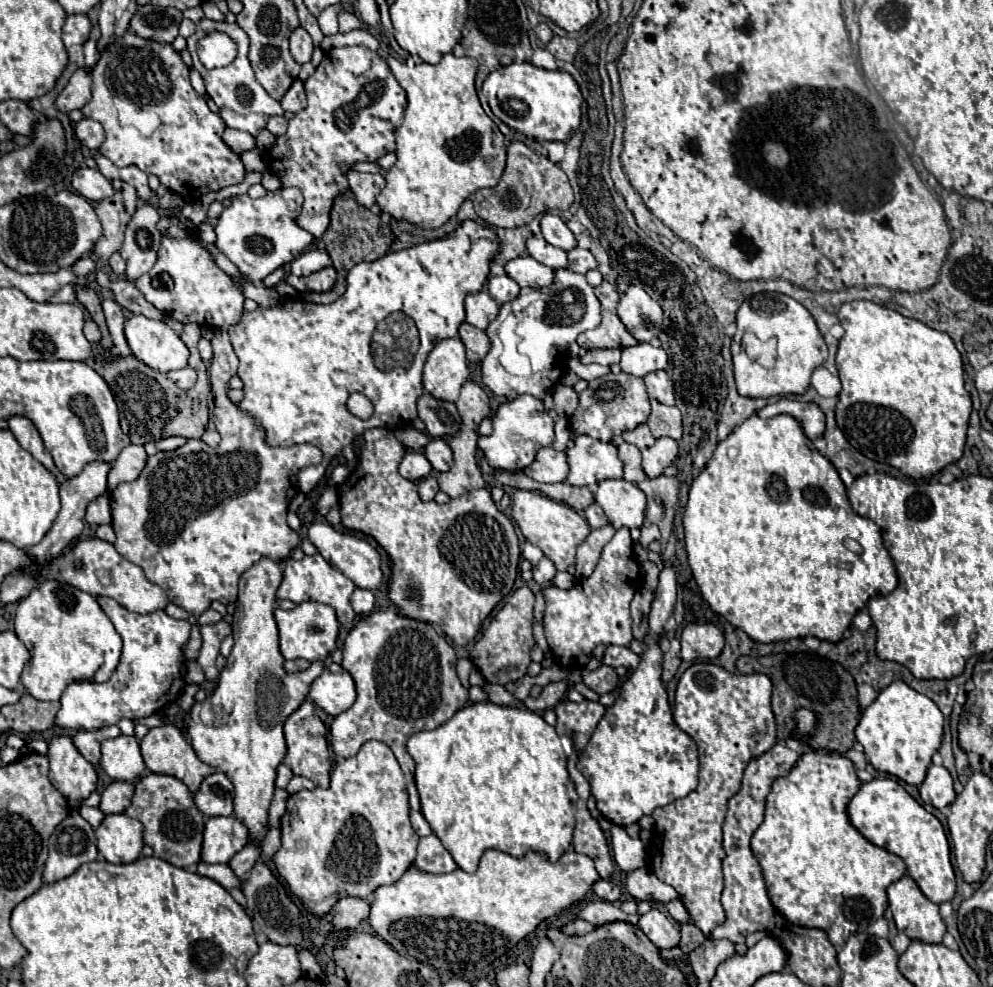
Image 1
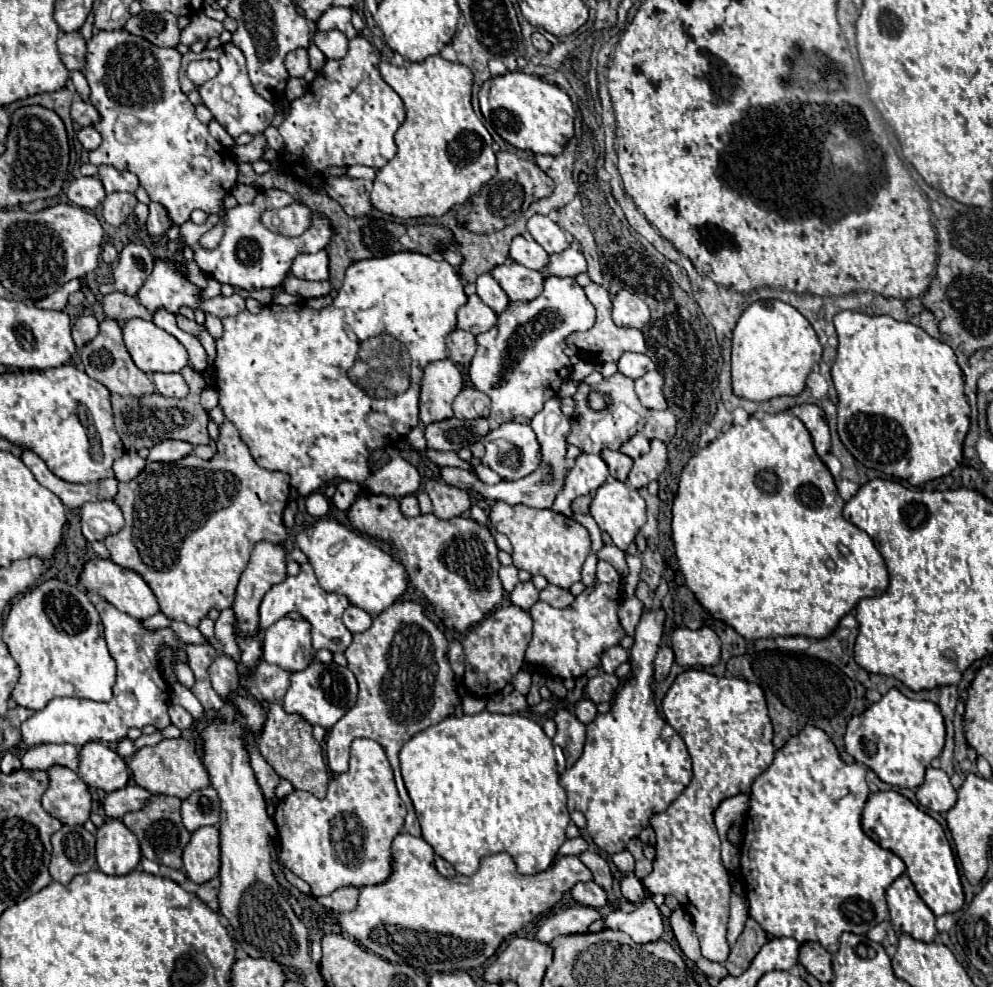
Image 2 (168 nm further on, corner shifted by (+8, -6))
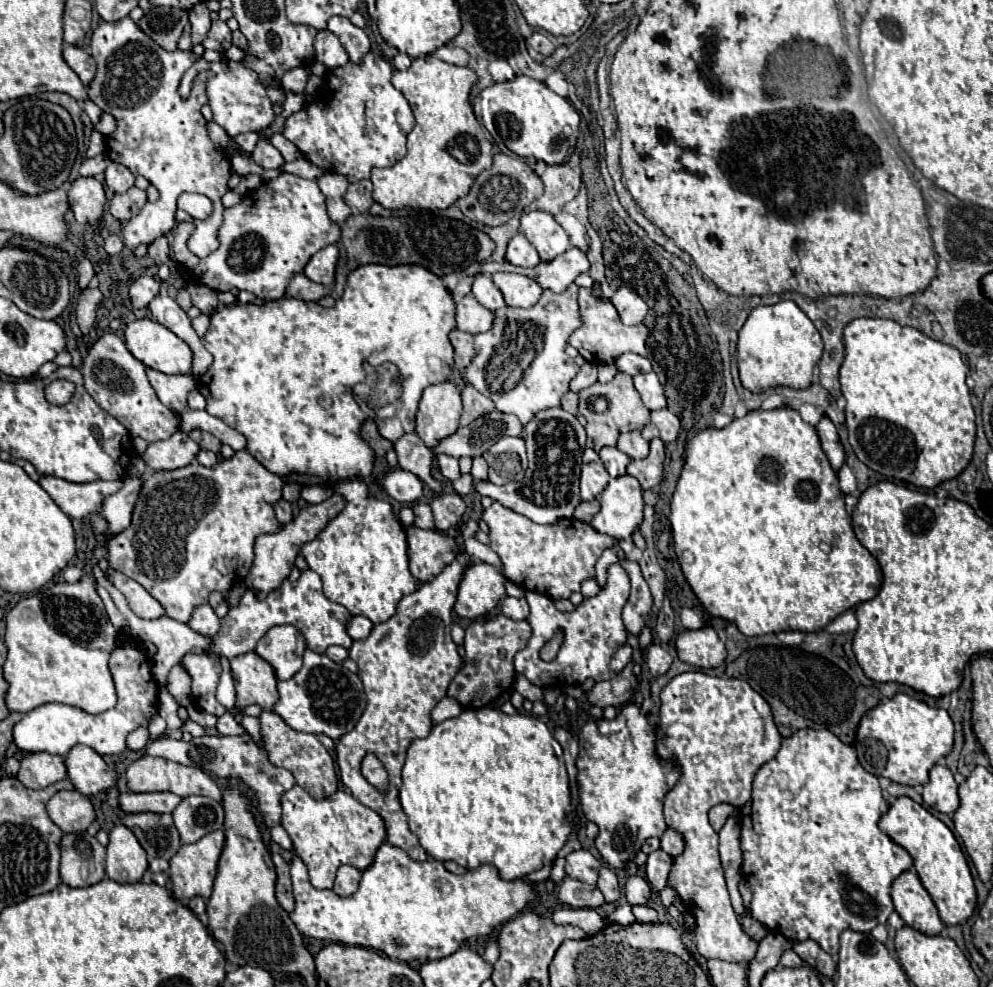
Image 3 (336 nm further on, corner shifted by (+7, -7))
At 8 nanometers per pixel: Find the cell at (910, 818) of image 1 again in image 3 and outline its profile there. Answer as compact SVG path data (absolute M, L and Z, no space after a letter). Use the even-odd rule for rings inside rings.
M899 796L893 804L889 804L889 810L879 820L879 828L895 844L903 846L911 854L915 872L919 874L925 890L933 898L945 926L955 926L959 922L965 922L975 910L977 894L967 860L953 832L939 818L935 818L921 804L913 802L907 796Z

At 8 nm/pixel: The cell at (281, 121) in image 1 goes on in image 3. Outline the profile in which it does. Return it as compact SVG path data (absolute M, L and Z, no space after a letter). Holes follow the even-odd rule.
M275 132L275 134L271 136L271 144L283 154L285 162L293 162L293 160L297 160L297 158L301 156L299 148L297 148L295 144L291 144L291 142L289 142L283 134L279 134L279 132Z

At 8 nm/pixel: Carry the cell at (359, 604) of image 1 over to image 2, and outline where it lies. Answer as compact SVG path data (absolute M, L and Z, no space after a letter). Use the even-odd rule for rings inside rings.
M350 605L344 611L344 617L342 619L344 619L344 625L348 627L348 631L352 631L352 633L366 631L372 625L372 617L364 609L360 609L356 605Z

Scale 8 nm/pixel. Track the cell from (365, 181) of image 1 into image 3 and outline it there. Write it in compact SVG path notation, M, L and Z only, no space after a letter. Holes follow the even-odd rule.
M371 180L353 182L353 184L349 184L349 188L347 188L345 204L353 210L353 214L365 214L365 212L369 212L371 204L373 204L371 192L373 192Z

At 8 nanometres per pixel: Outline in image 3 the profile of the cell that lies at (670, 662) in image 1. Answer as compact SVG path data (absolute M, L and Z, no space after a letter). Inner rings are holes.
M651 644L647 648L647 666L653 676L663 676L671 666L671 654L665 652L659 644Z

